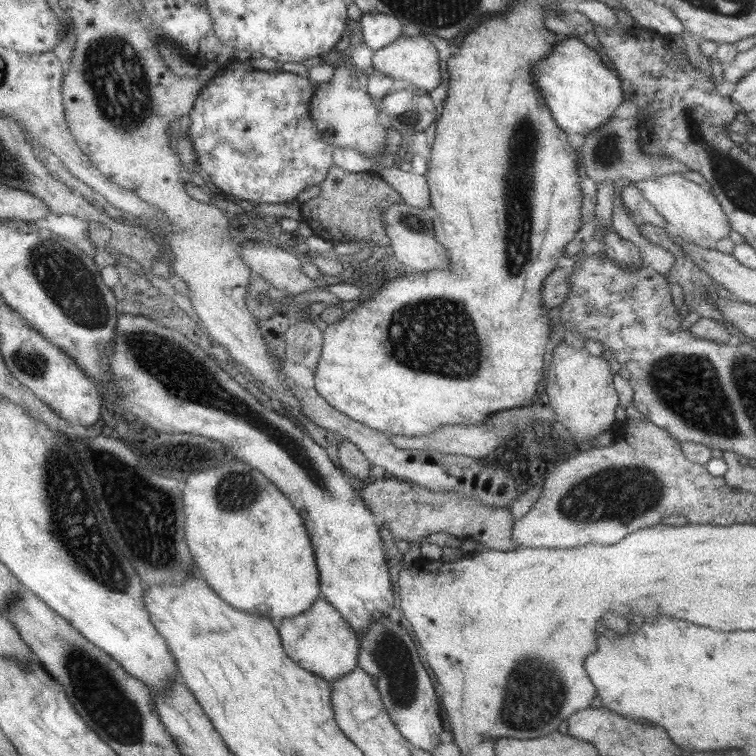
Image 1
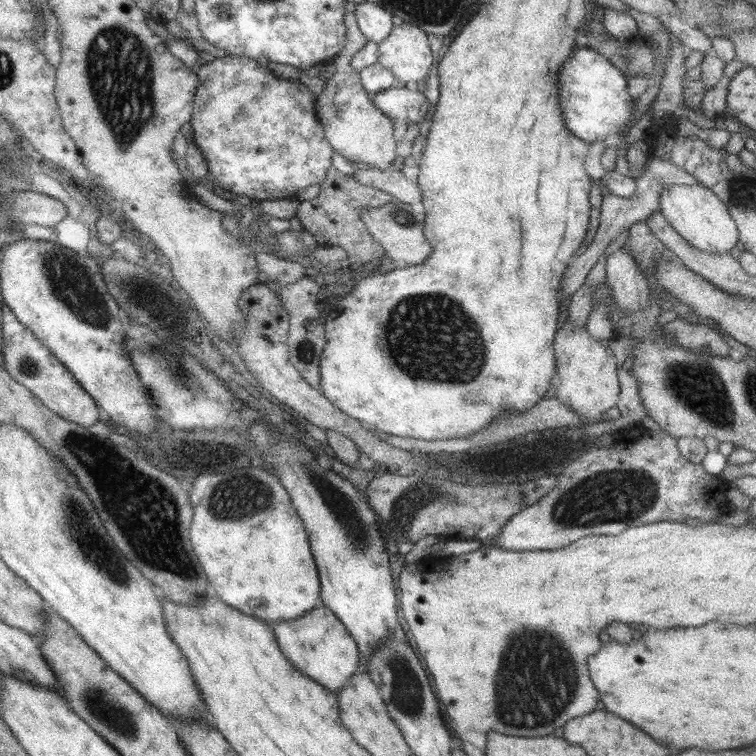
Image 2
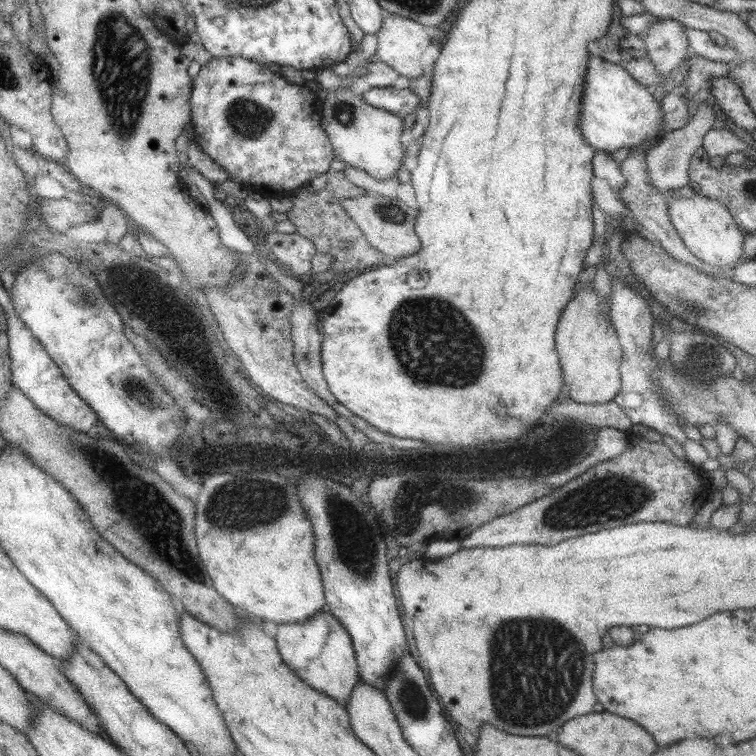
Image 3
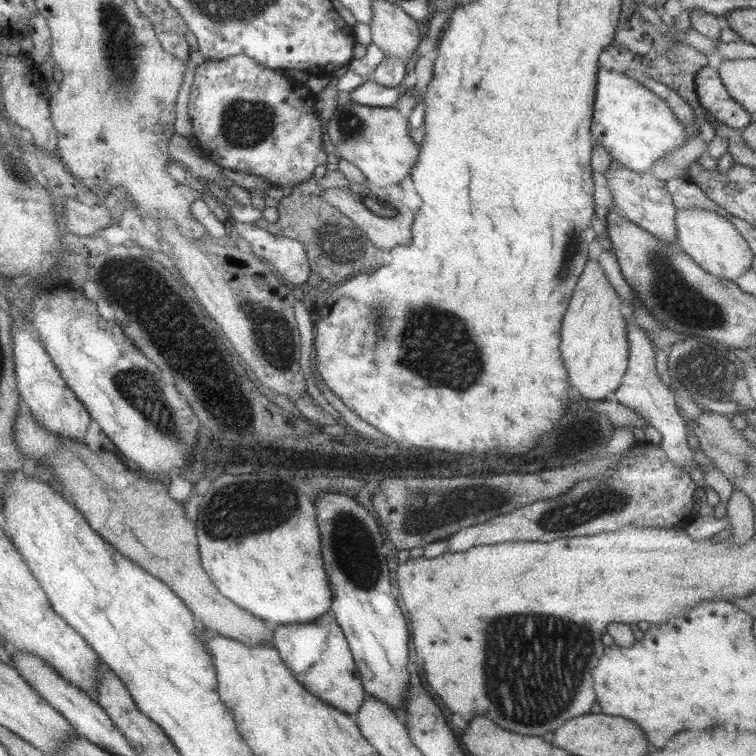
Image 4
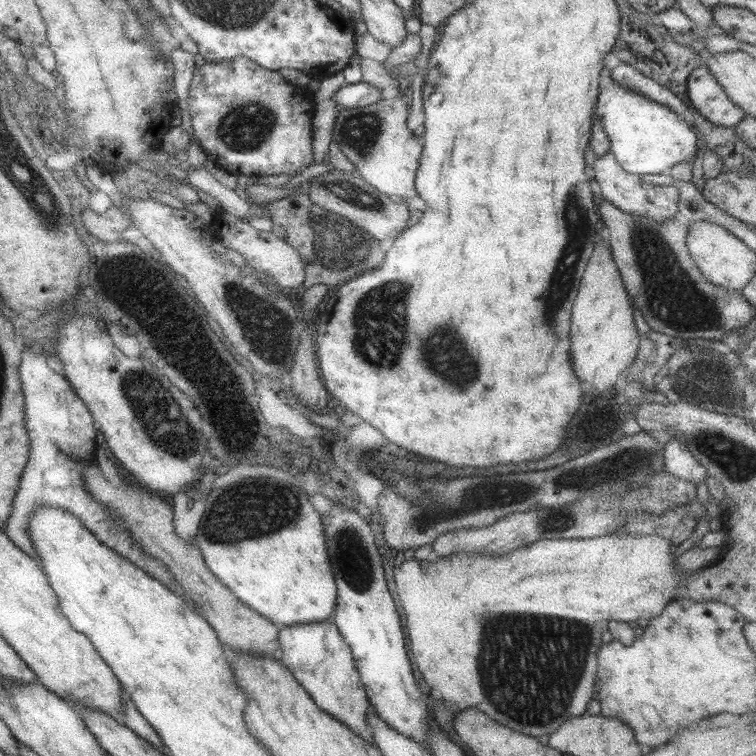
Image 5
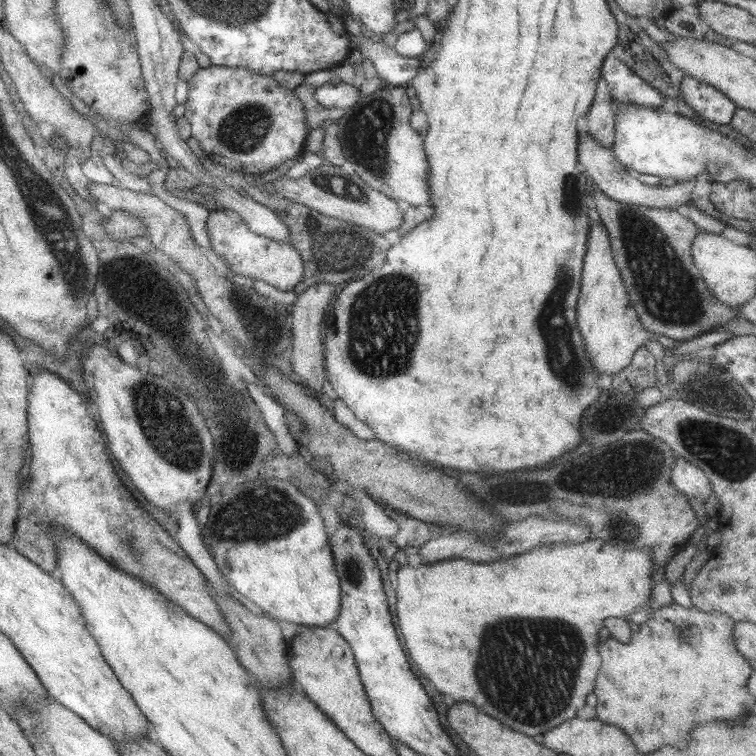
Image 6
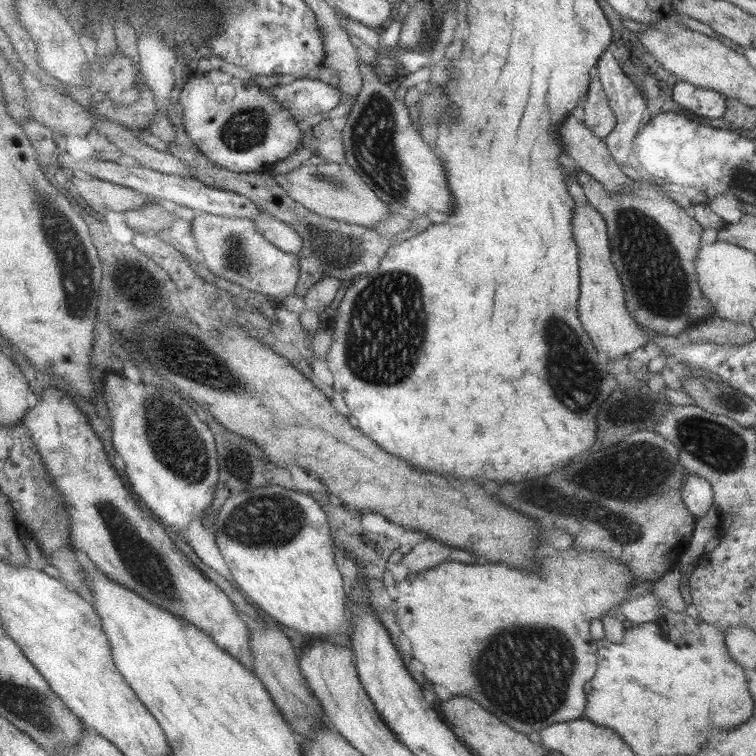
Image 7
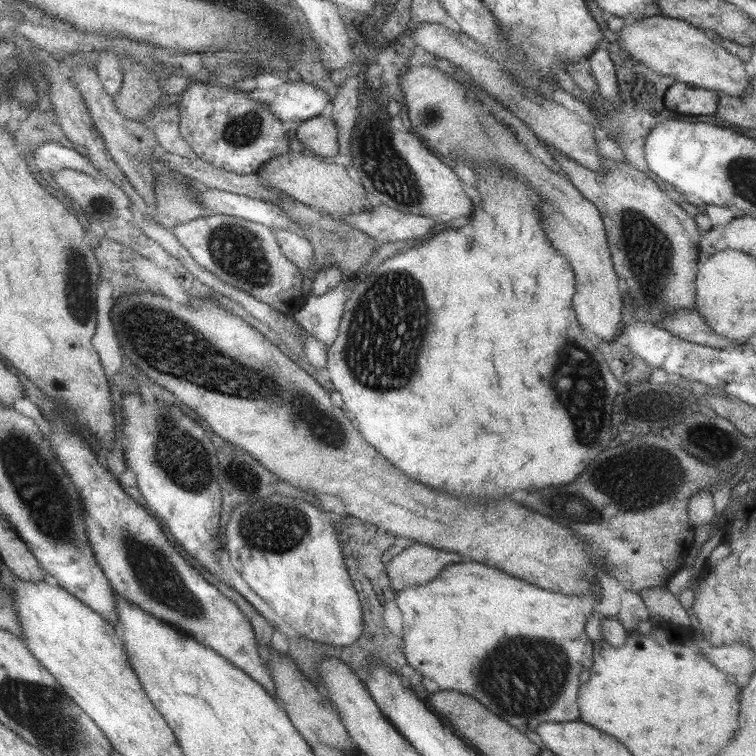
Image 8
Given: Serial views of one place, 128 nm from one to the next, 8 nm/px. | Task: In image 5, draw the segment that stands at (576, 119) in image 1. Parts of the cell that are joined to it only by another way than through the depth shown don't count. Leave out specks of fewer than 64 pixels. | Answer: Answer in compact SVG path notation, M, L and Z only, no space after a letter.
M614 83L599 94L598 108L594 116L594 122L602 121L611 142L611 151L615 160L626 172L638 175L662 174L669 172L672 167L682 162L689 161L698 150L698 134L692 129L692 124L683 116L674 112L671 108L664 106L639 92L633 92Z

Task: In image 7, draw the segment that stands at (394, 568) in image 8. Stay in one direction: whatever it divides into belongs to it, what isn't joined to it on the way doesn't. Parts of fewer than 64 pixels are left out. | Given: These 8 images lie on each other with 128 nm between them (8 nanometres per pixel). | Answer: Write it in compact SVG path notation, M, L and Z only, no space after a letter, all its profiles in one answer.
M424 538L412 547L408 554L403 555L401 563L408 568L409 574L426 572L442 562L456 561L466 564L474 562L474 554L461 548L448 546L436 539Z

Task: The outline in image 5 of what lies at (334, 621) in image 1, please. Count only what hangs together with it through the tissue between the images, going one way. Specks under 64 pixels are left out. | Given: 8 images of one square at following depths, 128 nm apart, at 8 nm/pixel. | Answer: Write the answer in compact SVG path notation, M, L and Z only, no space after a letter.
M334 620L316 624L286 625L286 628L279 631L278 643L278 661L290 670L294 678L308 691L318 708L345 724L366 742L375 744L367 721L372 706L356 668L351 648L342 639Z

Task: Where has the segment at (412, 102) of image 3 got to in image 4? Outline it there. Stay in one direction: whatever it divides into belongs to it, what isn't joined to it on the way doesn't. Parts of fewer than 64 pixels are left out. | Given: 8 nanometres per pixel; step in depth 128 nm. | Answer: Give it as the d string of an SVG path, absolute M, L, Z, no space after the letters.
M367 78L358 88L355 88L349 93L352 102L356 104L363 104L370 107L390 107L394 106L394 103L403 94L400 93L398 87L388 88L378 84L376 81L372 81Z

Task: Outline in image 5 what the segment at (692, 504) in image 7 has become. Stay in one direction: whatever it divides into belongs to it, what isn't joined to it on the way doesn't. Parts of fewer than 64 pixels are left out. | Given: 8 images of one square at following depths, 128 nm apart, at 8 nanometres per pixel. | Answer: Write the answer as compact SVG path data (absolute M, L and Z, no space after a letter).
M673 433L672 439L664 446L665 470L680 480L693 482L698 486L707 478L707 470L687 450L685 444Z

